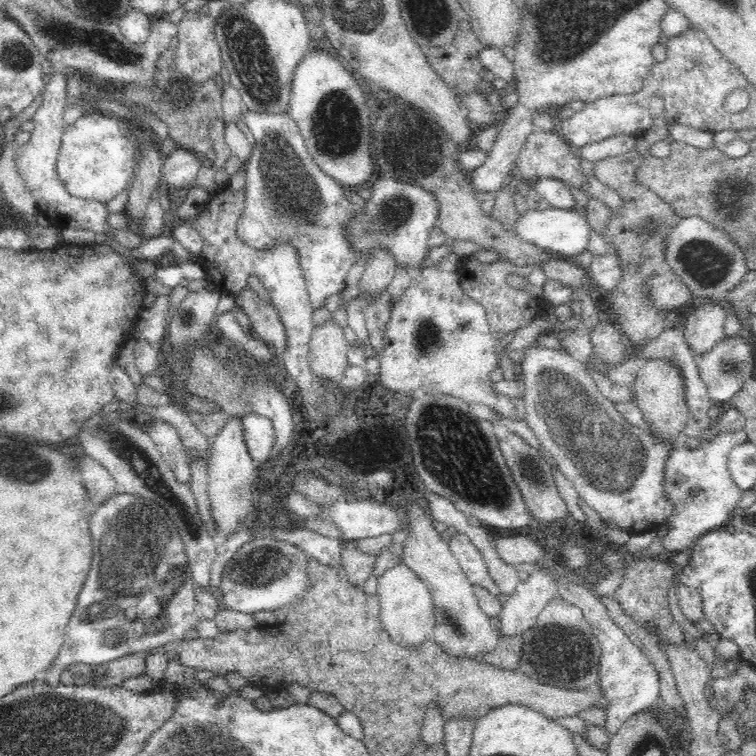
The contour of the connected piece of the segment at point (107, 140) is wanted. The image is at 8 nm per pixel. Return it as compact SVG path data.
M85 114L63 132L56 175L66 191L76 198L110 202L125 190L132 179L138 146L131 136L123 135L120 119L110 114Z

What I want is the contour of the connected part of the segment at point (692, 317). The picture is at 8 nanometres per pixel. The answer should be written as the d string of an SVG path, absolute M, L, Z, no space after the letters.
M705 303L692 311L683 322L683 337L687 344L694 348L696 354L706 354L718 340L723 338L723 328L728 307L713 303Z

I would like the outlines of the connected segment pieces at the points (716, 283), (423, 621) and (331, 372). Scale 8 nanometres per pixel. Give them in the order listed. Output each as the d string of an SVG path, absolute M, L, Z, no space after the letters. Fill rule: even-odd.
M700 218L680 220L665 236L664 257L666 263L682 280L687 288L698 297L732 290L749 270L746 268L746 255L731 234L725 230L712 228Z
M400 563L387 569L377 578L377 597L380 604L380 619L386 626L388 634L400 642L400 644L420 644L427 641L435 641L433 631L435 628L435 605L430 590L426 583Z
M327 320L323 326L315 327L309 342L312 373L326 381L337 382L343 389L356 389L346 378L346 368L352 366L347 361L350 348L350 339L334 321Z

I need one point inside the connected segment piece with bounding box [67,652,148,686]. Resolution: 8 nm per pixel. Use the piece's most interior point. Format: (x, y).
(113, 673)

